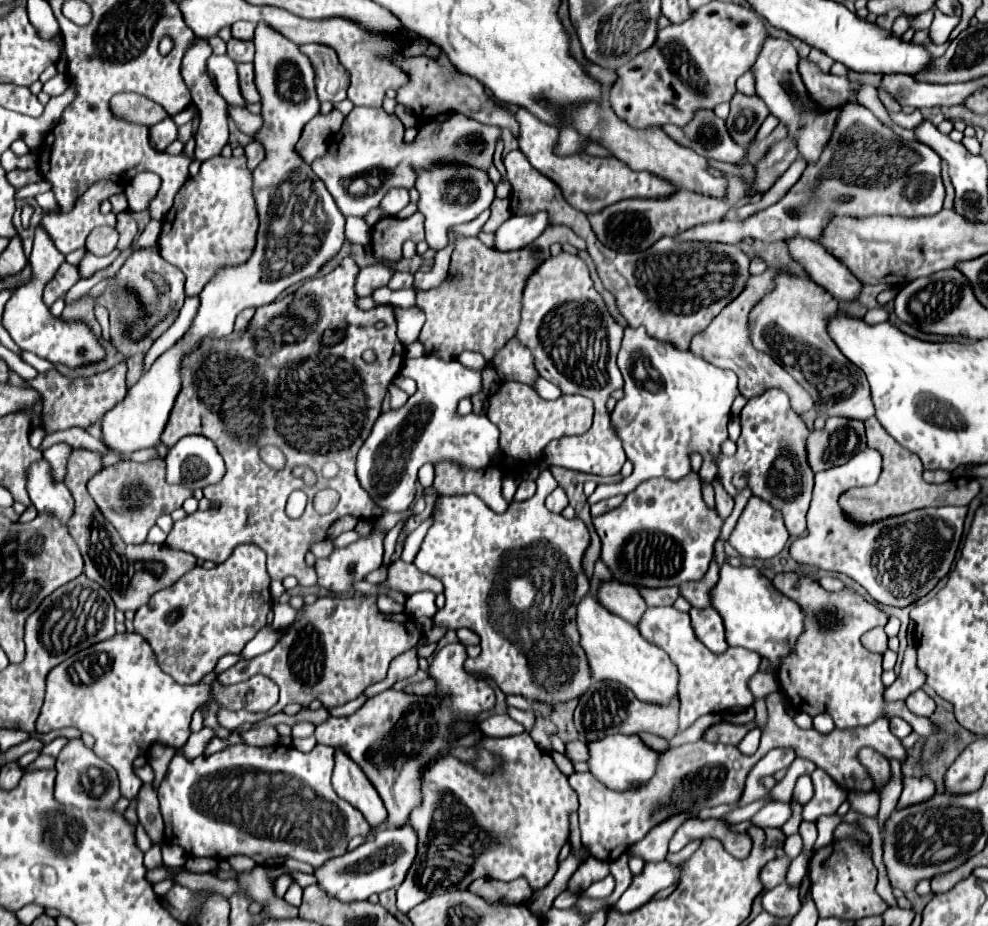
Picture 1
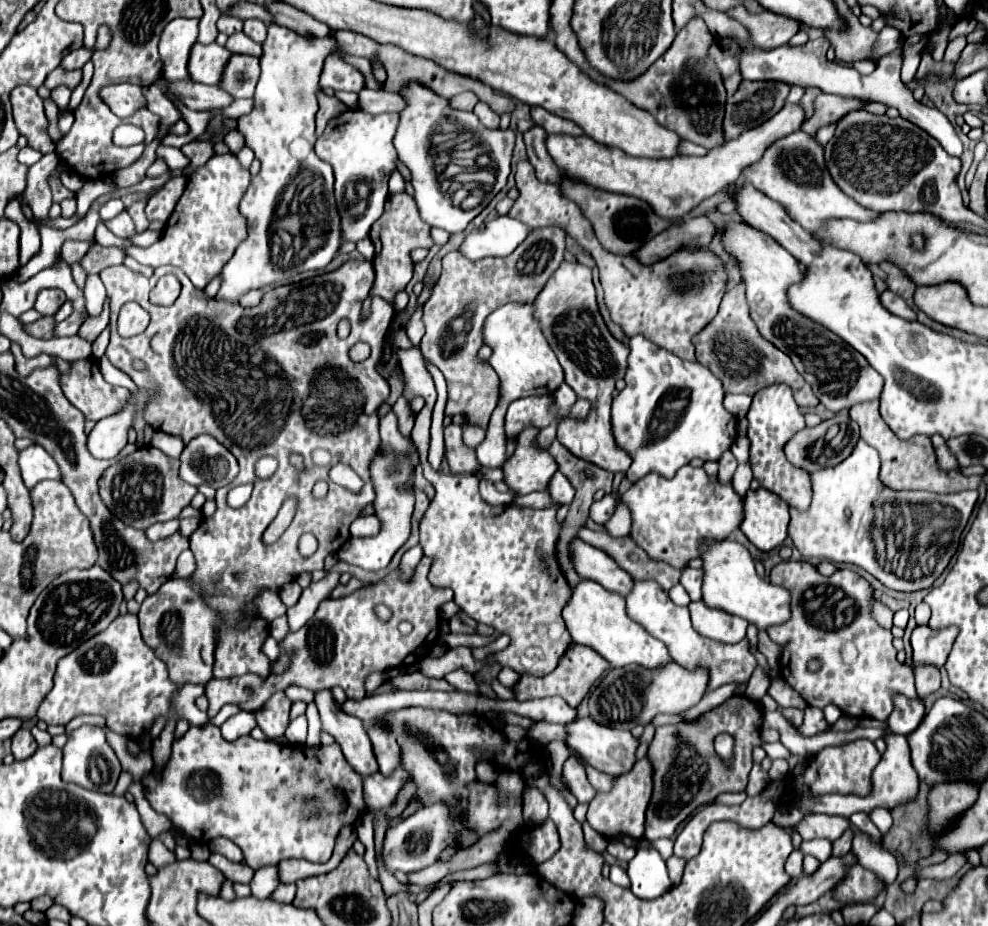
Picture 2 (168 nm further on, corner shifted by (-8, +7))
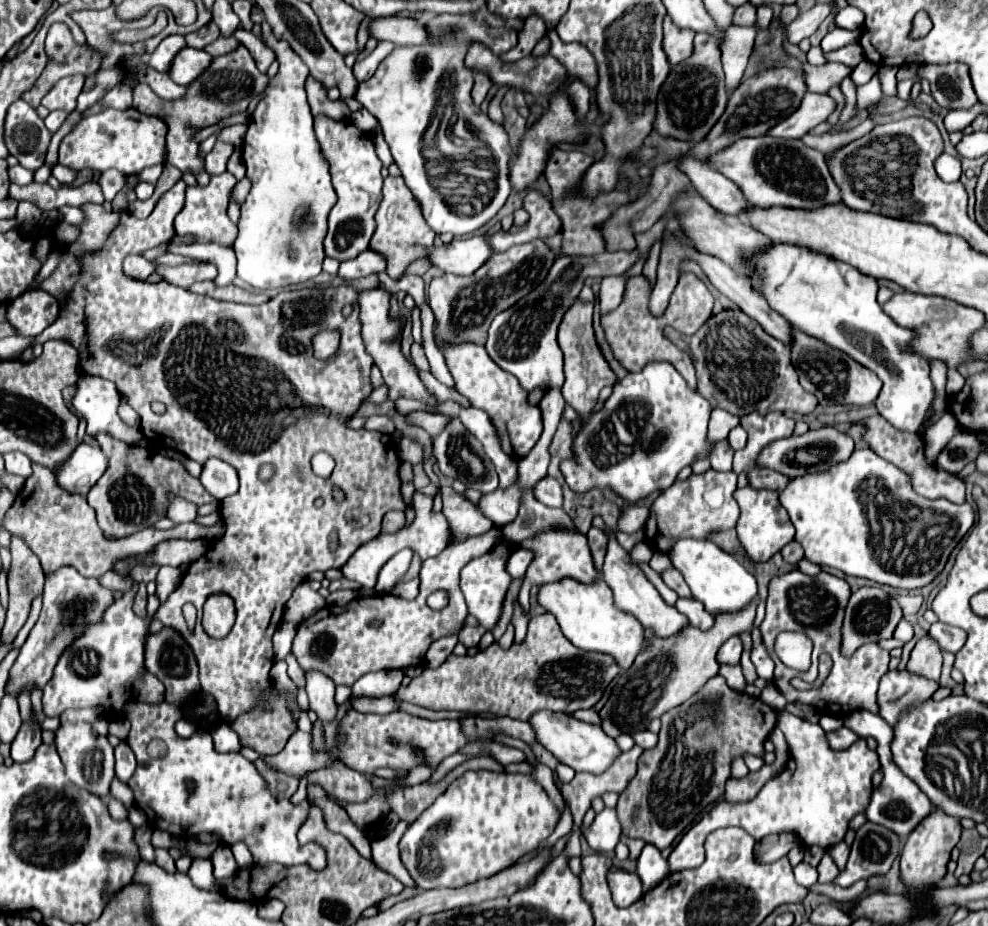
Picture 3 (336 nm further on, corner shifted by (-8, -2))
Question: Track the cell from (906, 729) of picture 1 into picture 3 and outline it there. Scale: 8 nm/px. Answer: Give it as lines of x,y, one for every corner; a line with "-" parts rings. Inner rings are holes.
889,670
879,684
879,714
893,726
909,704
931,698
937,688
937,682
909,670

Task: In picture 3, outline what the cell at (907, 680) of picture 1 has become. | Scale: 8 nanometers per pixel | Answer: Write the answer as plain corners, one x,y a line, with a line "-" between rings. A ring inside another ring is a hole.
935,622
929,630
929,636
935,638
941,646
941,650
945,652
959,652
963,646
965,646
965,640
967,640
967,632
961,630
961,628
955,628
955,626
947,626
943,622

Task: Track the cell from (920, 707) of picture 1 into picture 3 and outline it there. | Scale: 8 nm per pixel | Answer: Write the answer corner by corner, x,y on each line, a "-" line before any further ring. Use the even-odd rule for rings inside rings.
923,636
911,652
907,670
921,674
925,678
931,678
931,680
939,680
941,664
943,664
943,658
941,658
939,644
931,636

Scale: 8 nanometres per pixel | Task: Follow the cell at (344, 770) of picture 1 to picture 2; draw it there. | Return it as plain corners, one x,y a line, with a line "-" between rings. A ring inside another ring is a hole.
331,691
315,693
315,705
321,715
321,727
335,737
335,743
341,747
347,763
361,775
369,777
379,771
377,759
373,755
371,741
365,733
363,721
351,715
345,715
339,705
333,701

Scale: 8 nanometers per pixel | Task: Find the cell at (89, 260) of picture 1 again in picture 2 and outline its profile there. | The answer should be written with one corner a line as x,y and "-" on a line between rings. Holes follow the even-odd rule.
233,153
213,155
187,179
187,187
175,205
163,235
151,247
127,247
125,253
141,265
177,265
181,267
197,289
203,289
231,259
237,245
247,239
247,219
239,213
239,201
251,183
251,173

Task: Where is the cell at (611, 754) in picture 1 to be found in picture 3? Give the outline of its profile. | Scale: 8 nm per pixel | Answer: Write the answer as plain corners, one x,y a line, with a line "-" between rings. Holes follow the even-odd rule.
543,710
535,716
529,718
529,724
535,730
535,740
547,748
561,764
571,766
575,772
589,772
589,774
601,774
605,772
613,760
621,754
621,750
617,748
615,740
609,738
601,726
595,724
587,724
581,722
577,718
573,718
571,714
559,714
559,712
551,712
551,710

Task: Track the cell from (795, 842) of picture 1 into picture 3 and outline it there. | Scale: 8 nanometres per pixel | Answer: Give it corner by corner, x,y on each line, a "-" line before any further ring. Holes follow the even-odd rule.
825,852
825,856
821,858
817,870
819,870
819,882
833,882
833,880
837,878
837,874
839,874
833,858
831,858
827,852

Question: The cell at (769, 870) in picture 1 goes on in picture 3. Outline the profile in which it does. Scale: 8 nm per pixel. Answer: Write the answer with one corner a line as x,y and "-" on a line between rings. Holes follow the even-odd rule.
801,862
801,864
797,864
793,870
795,870
795,880
797,880
801,886
809,888
809,886
813,886
813,884
817,882
817,868
815,868
815,866
811,866
811,864
807,864
807,862

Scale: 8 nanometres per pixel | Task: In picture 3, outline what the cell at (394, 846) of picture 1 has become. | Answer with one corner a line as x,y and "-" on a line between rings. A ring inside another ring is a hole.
469,770
457,778
405,832
399,842
401,860
421,890
431,888
459,888
463,884
489,878
507,866
513,866
519,858
535,852
543,840
547,840
561,814
551,802
549,794
531,778
531,774

